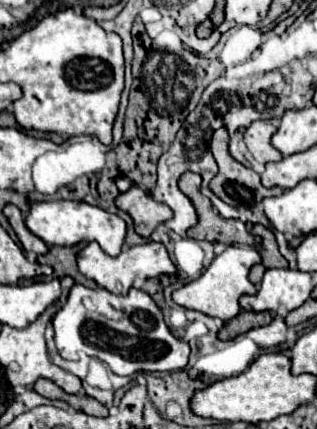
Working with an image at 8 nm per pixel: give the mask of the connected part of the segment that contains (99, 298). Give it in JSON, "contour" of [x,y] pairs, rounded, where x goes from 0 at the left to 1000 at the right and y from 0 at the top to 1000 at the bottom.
{"contour":[[[237,662],[218,681],[205,713],[167,741],[167,769],[192,834],[249,839],[256,825],[274,825],[325,839],[375,876],[413,876],[426,867],[558,867],[590,853],[590,834],[596,834],[596,802],[552,788],[533,774],[533,765],[514,751],[514,732],[502,713],[483,704],[470,685],[432,671],[413,671],[401,690],[369,690],[319,667],[268,671],[256,662]]]}

